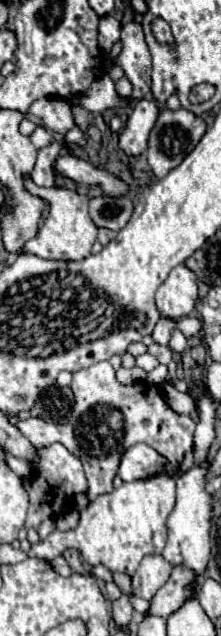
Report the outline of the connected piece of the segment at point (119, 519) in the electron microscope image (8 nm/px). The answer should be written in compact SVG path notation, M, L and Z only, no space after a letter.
M151 477L123 483L119 489L97 497L81 511L79 527L73 531L53 531L45 541L31 545L29 555L53 561L65 549L77 549L89 565L105 565L111 573L133 575L145 555L161 553L167 537L167 517L175 507L175 479Z

